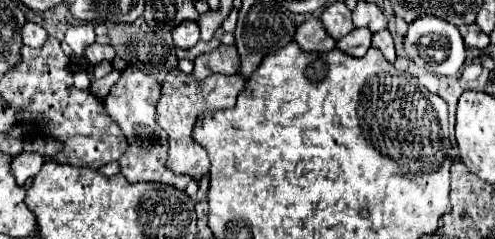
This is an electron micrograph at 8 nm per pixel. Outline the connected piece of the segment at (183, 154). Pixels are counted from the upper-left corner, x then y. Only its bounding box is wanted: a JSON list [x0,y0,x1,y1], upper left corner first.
[156,67,248,179]

